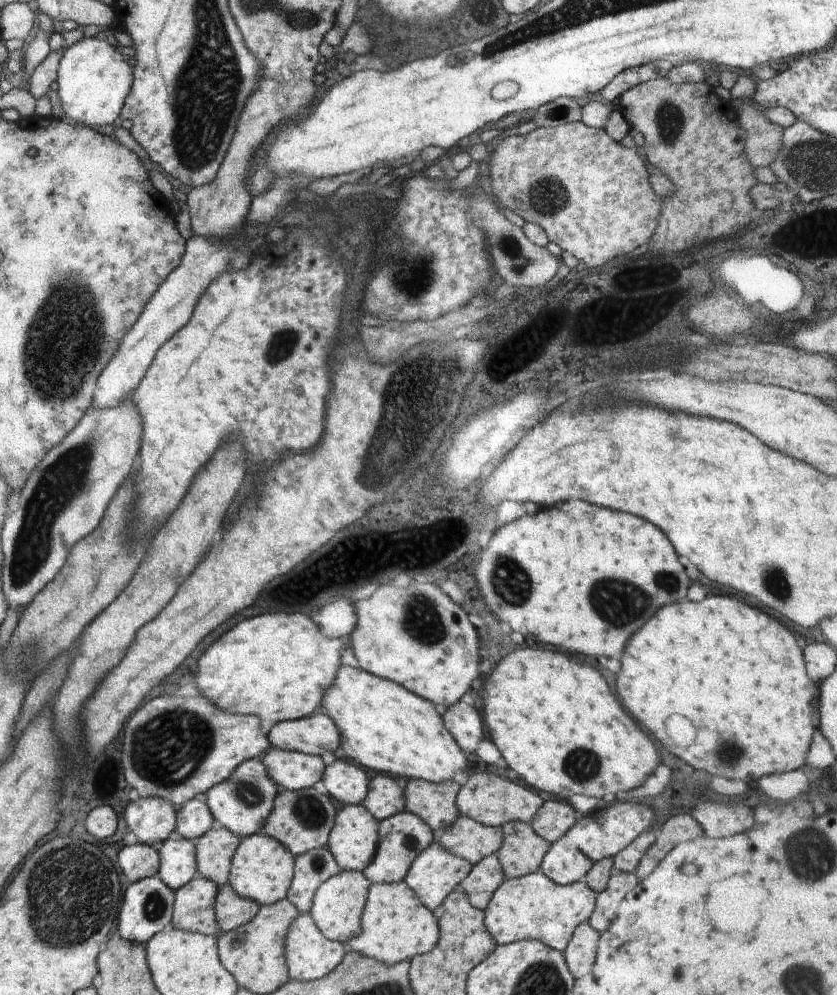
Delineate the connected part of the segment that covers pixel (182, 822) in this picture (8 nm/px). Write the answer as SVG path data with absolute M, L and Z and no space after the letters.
M192 798L176 810L175 835L193 841L204 836L215 826L215 818L210 814L205 802Z

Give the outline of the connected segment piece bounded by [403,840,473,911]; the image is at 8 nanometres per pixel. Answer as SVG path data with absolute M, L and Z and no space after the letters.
M432 840L432 844L426 850L422 850L418 854L418 858L412 862L412 866L410 866L403 880L410 886L410 890L418 896L420 902L428 910L434 911L444 902L450 892L459 888L459 884L468 876L472 867L473 865L470 862L466 862L464 858L448 852L436 840Z

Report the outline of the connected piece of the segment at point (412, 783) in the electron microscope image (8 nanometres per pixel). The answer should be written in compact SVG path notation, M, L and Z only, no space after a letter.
M451 778L446 782L428 782L426 780L410 779L405 787L405 810L419 816L435 833L448 828L458 817L457 794L461 780Z

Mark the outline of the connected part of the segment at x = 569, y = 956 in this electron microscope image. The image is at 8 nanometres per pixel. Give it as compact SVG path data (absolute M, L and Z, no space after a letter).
M580 923L572 933L563 955L570 974L577 979L590 974L596 962L600 933L589 923Z

